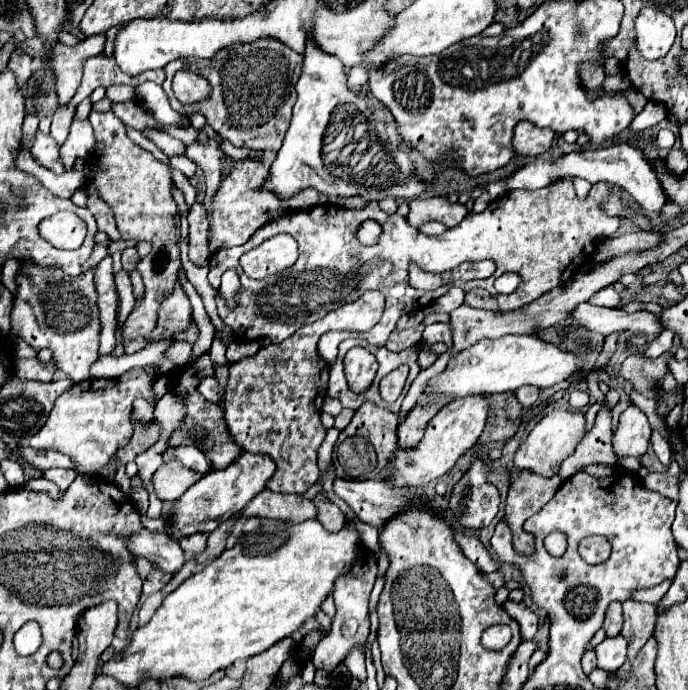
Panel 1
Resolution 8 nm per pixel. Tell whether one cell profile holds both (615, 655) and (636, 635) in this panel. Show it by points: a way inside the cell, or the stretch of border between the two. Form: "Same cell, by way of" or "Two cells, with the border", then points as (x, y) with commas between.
Two cells, with the border (615, 673), (626, 662), (626, 655), (628, 650), (627, 639), (621, 634)

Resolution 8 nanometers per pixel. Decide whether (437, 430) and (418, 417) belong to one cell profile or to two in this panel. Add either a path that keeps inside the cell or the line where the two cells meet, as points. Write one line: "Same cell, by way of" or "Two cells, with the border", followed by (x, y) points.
Two cells, with the border (398, 448), (416, 448), (416, 445), (419, 445), (419, 442), (423, 439), (425, 430), (427, 430), (432, 417), (435, 417), (439, 410), (448, 403)

